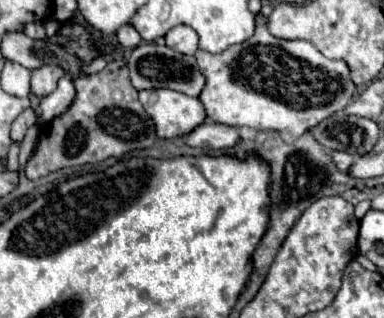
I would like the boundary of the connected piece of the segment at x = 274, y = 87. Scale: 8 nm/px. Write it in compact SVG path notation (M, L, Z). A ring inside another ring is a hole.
M265 20L257 22L255 34L247 42L231 46L221 54L197 50L195 58L207 78L199 96L207 116L235 128L289 130L301 136L321 120L343 110L355 94L345 62L325 58L311 42L275 38L267 30Z

